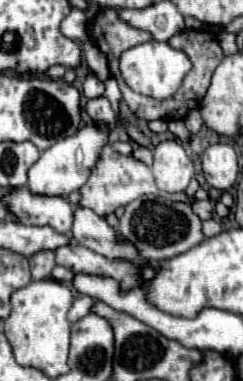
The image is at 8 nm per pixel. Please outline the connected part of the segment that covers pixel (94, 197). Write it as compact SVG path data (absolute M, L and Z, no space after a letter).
M105 146L101 150L101 154L99 154L99 158L95 162L95 168L91 170L89 180L81 186L79 194L81 194L79 206L81 208L89 208L89 210L97 212L99 216L107 216L107 214L115 212L119 206L127 206L129 202L133 202L141 194L165 196L163 192L157 190L153 174L143 162L135 160L133 156L123 156L123 154L115 152L111 146Z

